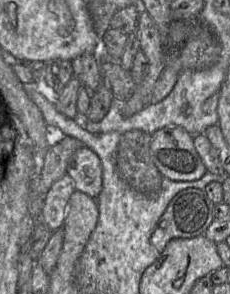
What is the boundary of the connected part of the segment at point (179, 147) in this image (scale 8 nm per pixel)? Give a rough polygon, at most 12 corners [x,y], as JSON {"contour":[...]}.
{"contour":[[181,126],[151,135],[161,175],[195,181],[206,172],[194,136]]}

